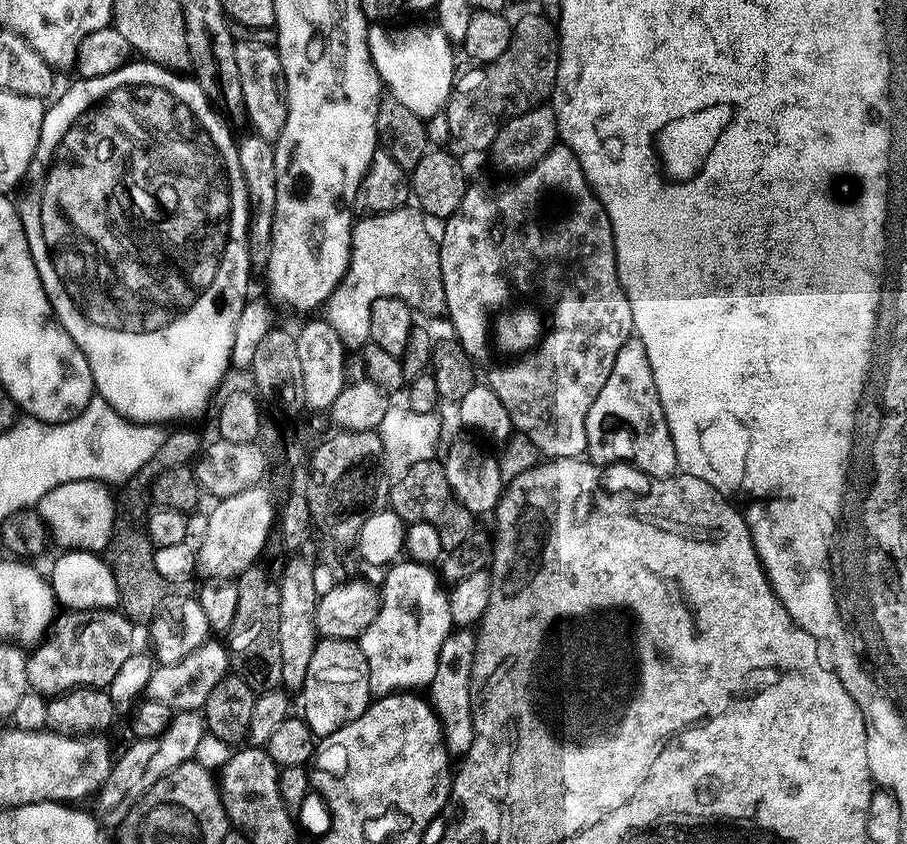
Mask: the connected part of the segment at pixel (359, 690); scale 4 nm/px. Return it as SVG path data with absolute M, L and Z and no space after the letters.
M334 637L317 639L310 666L306 666L306 682L302 693L302 719L316 738L334 734L334 730L342 730L342 726L354 722L354 718L362 715L373 699L366 654L362 654L359 643L350 646L350 639L346 639L346 646L330 646L330 642L334 642Z

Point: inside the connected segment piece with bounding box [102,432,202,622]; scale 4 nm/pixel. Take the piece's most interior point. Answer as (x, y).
(140, 590)

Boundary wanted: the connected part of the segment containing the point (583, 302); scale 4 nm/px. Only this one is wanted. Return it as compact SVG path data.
M563 142L557 143L555 148L550 150L550 154L546 154L546 158L542 158L542 162L535 164L533 168L529 168L527 172L520 176L524 184L552 184L552 188L548 188L548 192L552 192L552 196L560 196L560 200L568 200L568 216L572 216L572 220L584 220L584 224L576 224L576 232L580 232L580 243L588 244L588 248L584 248L584 252L588 252L588 256L583 256L579 263L584 268L584 277L581 278L580 292L576 290L569 291L566 298L555 303L556 313L552 316L552 328L556 332L552 332L543 337L537 343L536 347L531 349L527 354L521 355L517 364L508 364L505 368L496 368L486 377L486 383L492 388L494 394L502 400L503 406L506 408L509 418L512 419L512 427L519 435L530 438L530 442L534 442L537 453L543 454L548 458L559 458L562 456L583 457L588 450L586 442L586 414L590 410L590 406L594 406L594 398L598 398L602 386L606 386L606 378L610 378L610 374L614 370L614 358L618 358L618 350L622 350L622 346L634 334L632 326L632 311L630 310L630 302L626 298L626 294L620 285L620 271L616 265L616 243L614 242L614 234L612 233L612 223L604 209L604 203L593 192L592 187L588 184L588 179L584 177L583 170L580 169L580 163L574 153L571 152Z

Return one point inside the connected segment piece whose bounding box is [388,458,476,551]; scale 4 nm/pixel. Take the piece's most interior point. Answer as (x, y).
(424, 495)

